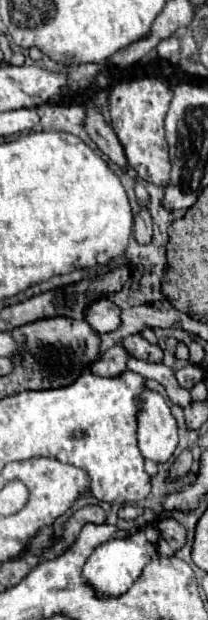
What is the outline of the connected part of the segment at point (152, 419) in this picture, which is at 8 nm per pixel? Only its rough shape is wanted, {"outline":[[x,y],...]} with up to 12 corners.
{"outline":[[145,390],[137,420],[143,458],[169,462],[179,432],[167,402]]}

